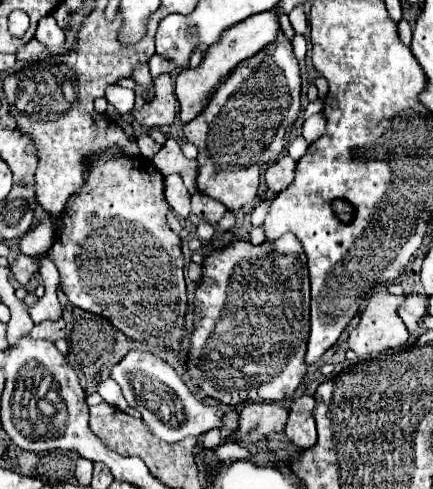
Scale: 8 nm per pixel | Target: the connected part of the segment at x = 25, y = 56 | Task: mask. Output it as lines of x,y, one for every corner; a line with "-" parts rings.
33,38
28,45
24,45
24,47
16,53
16,57
23,62
35,61
44,49
45,47
39,41
36,41
36,38

